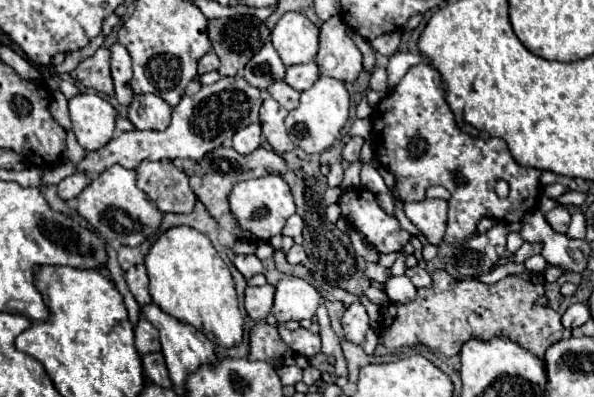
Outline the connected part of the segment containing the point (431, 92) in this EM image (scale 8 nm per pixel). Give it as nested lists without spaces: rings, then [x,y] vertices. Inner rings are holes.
[[[426,61],[414,65],[404,79],[374,107],[372,113],[372,151],[380,165],[396,177],[396,195],[402,203],[406,201],[424,201],[426,191],[432,185],[442,185],[450,191],[450,221],[444,235],[444,243],[454,243],[458,239],[468,239],[476,233],[476,225],[482,217],[492,217],[496,221],[520,221],[524,211],[534,211],[540,203],[540,169],[520,167],[506,143],[502,139],[490,137],[488,139],[468,137],[464,135],[458,125],[454,123],[454,115],[444,99],[444,85],[440,73]],[[506,181],[510,185],[508,197],[496,195],[496,183]]]

